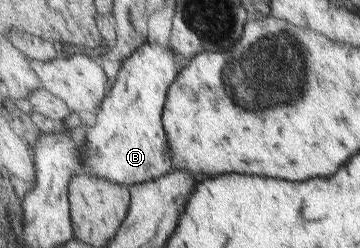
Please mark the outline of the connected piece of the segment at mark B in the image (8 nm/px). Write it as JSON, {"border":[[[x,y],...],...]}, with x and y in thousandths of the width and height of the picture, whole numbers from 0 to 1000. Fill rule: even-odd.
{"border":[[[406,161],[406,177],[383,194],[383,210],[372,210],[356,242],[344,242],[339,282],[322,331],[314,331],[317,355],[303,363],[303,383],[294,387],[267,460],[264,504],[236,520],[231,560],[236,593],[222,605],[228,605],[233,669],[244,698],[258,698],[306,734],[350,742],[361,758],[372,742],[450,718],[481,685],[481,633],[472,621],[472,573],[453,500],[453,468],[472,355],[481,351],[500,290],[494,238],[500,242],[494,210],[483,210],[483,194],[472,194],[469,181],[453,190]]]}

